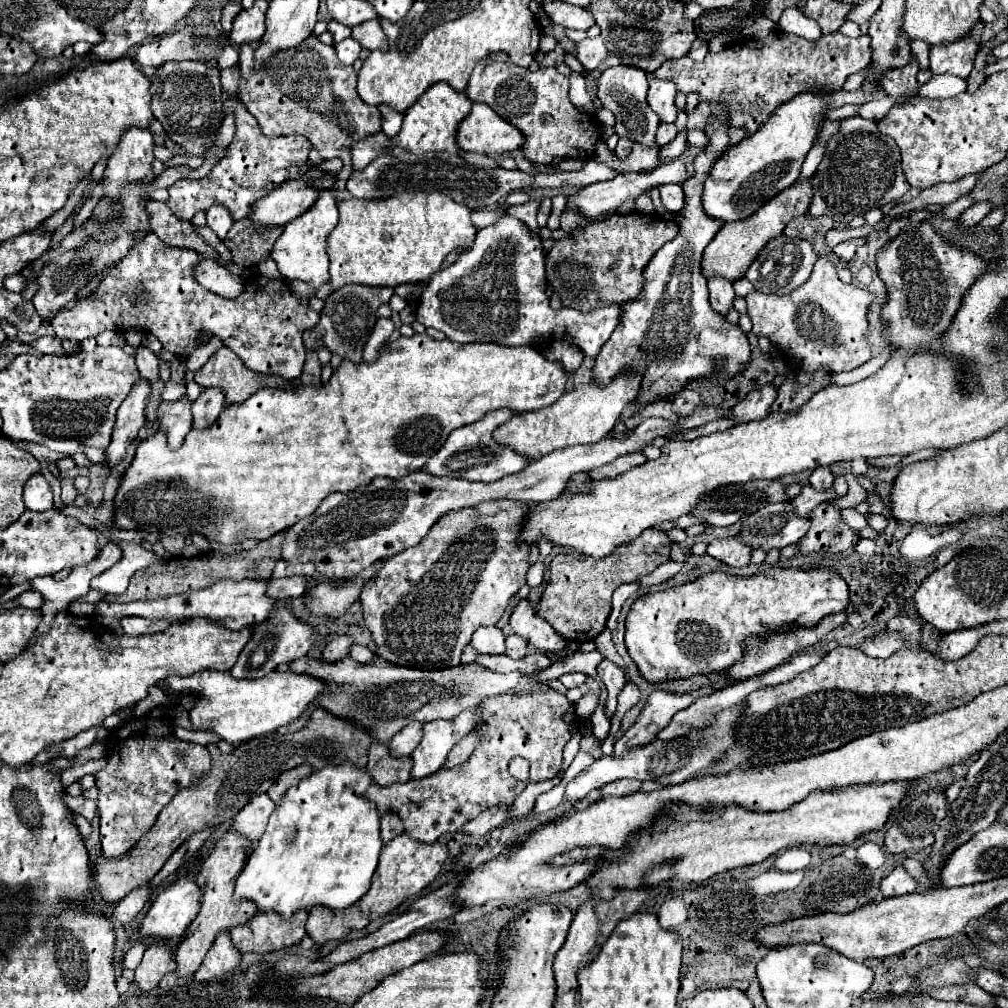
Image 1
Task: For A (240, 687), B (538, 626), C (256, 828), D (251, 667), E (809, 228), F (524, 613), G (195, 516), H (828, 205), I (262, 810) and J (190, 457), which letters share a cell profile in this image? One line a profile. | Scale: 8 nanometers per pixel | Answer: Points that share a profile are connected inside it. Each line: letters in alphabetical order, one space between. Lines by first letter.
A
B F
C I
D
E
G J
H

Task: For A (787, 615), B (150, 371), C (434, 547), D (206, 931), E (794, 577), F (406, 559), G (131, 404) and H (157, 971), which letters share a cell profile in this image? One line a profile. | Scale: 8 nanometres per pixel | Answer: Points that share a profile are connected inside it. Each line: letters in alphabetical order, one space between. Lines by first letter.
A E
B
C F
D
G
H

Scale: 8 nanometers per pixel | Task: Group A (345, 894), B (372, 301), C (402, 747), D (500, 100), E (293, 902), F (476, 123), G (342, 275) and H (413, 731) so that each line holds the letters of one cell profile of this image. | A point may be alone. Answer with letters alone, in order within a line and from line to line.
A E
B
C H
D
F
G

